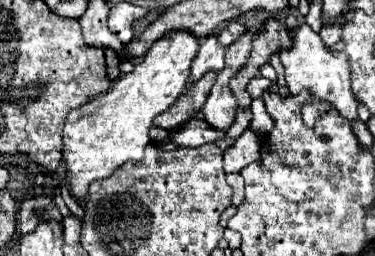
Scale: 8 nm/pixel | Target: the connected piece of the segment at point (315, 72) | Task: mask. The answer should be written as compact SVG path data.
M301 24L295 30L293 48L281 50L279 56L281 56L281 62L285 66L287 88L291 90L291 94L297 94L301 90L307 90L311 94L311 100L307 100L301 108L305 126L313 126L331 108L335 108L339 112L339 116L343 116L349 122L357 120L357 102L355 102L355 96L351 92L349 60L345 54L331 54L327 50L327 46L323 44L321 36L317 32L313 32L307 24Z

